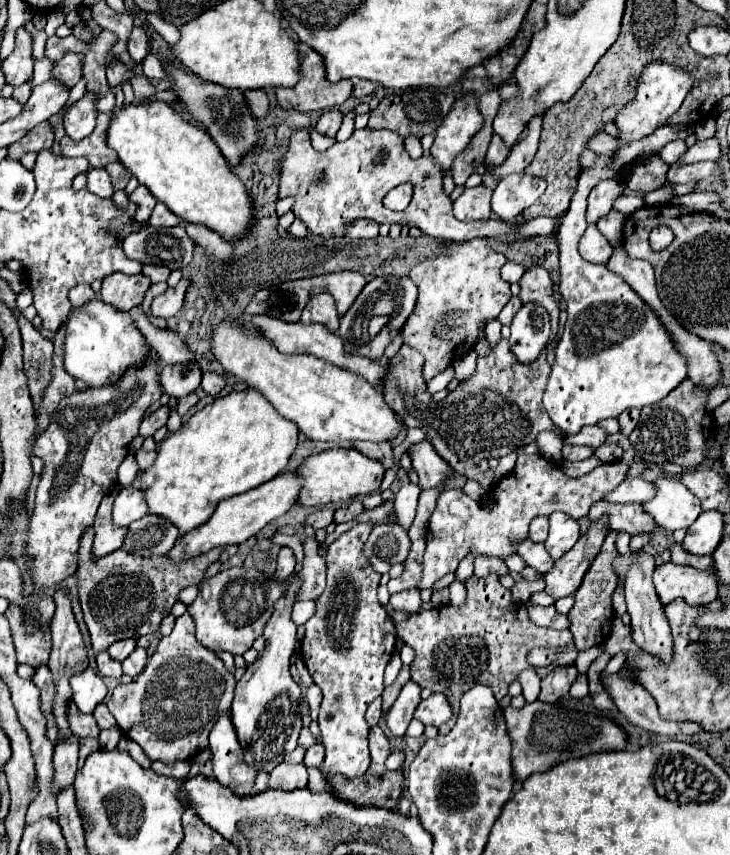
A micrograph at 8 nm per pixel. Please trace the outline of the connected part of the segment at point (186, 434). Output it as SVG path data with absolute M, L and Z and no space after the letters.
M254 388L242 392L232 392L224 398L216 398L198 410L178 432L164 438L158 448L154 464L140 474L140 490L146 492L148 514L160 516L174 524L182 534L192 528L202 526L214 514L220 500L226 500L236 494L244 494L274 476L278 476L292 456L298 444L298 428L294 422L288 422L276 412L276 408Z

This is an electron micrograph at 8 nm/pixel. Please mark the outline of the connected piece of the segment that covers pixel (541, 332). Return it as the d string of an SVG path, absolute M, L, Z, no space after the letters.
M528 302L522 304L522 308L516 312L510 328L512 328L510 334L512 352L516 354L516 358L520 358L520 362L528 364L534 362L534 358L548 342L550 316L544 306Z

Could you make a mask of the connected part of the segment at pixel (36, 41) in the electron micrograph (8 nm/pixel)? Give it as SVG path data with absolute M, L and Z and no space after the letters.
M26 22L24 28L26 28L26 32L32 36L32 54L34 54L34 58L44 58L46 32L44 32L44 30L36 30L32 22Z

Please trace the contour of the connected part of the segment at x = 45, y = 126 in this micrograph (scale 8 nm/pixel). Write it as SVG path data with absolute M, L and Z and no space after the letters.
M42 122L40 126L30 130L22 140L12 144L8 148L8 156L20 160L26 152L40 152L44 148L52 148L52 142L54 142L54 132L50 130L48 122Z

